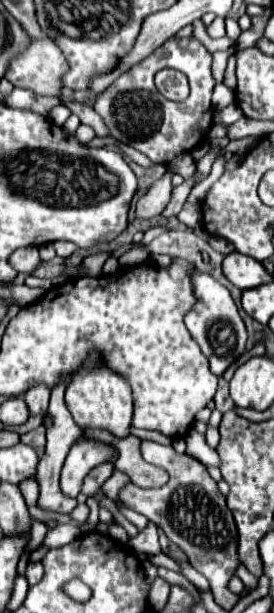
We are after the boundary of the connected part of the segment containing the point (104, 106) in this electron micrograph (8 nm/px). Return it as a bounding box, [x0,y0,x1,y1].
[94,36,216,164]

